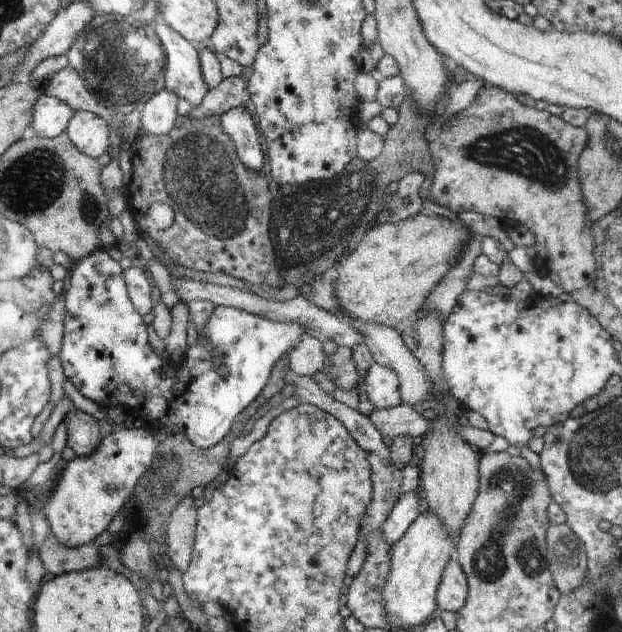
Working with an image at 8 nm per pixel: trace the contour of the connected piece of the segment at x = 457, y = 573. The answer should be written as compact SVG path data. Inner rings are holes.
M458 559L449 560L437 589L436 601L441 610L457 612L467 600L468 582Z

